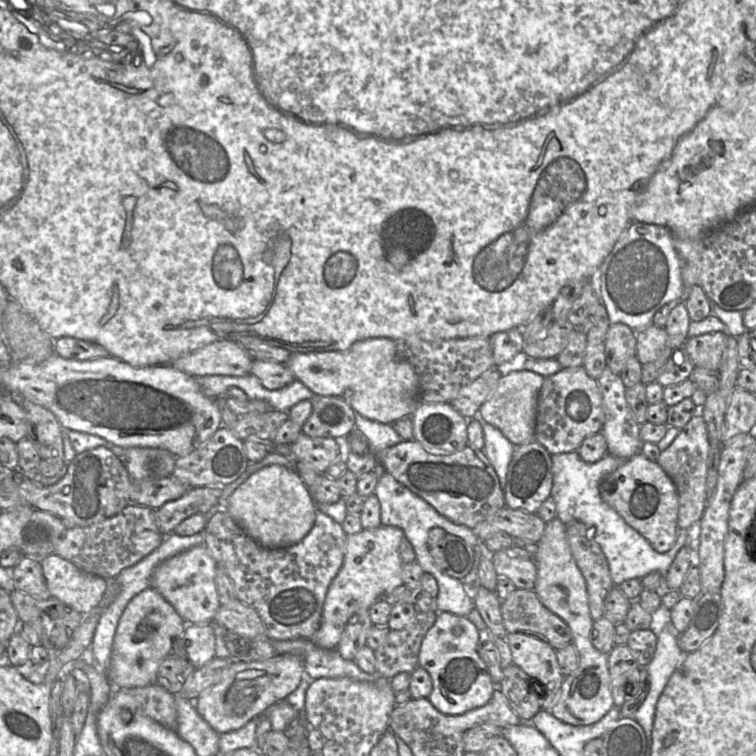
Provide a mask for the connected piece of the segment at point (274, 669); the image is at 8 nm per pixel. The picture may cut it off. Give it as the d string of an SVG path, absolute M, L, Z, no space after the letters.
M280 654L265 661L234 660L223 672L222 679L195 699L195 708L218 734L223 734L267 713L274 704L295 691L304 677L304 662L294 654Z

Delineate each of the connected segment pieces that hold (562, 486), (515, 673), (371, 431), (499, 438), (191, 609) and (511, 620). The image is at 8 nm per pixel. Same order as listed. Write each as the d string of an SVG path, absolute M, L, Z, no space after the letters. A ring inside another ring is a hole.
M577 451L551 455L551 497L556 504L556 517L564 525L578 521L593 531L595 541L607 558L615 586L630 579L641 580L651 572L657 572L665 577L678 551L688 545L691 540L692 531L692 529L678 530L674 546L666 553L658 553L641 534L629 526L612 507L602 500L598 488L599 480L605 474L615 471L624 461L606 454L599 461L588 463L581 459Z
M512 664L503 669L503 678L497 685L505 696L509 707L520 718L521 723L529 723L542 709L542 700L546 693L538 685L538 680L531 678L521 668Z
M354 413L355 429L360 431L367 439L371 451L376 455L377 464L374 471L378 477L383 474L384 468L378 459L379 453L391 446L401 443L403 438L393 429L390 424L383 424L369 420L359 413Z
M480 415L476 419L481 422L484 433L484 447L482 451L490 461L499 478L500 487L504 491L505 498L508 466L516 446L498 428L487 423Z
M204 544L163 561L155 569L151 587L175 609L187 624L213 624L221 606L215 577L217 564Z
M517 589L501 602L507 633L521 632L559 650L572 644L572 632L559 616L547 609L534 590Z

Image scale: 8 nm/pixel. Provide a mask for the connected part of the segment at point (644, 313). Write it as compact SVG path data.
M631 222L604 259L600 270L600 287L596 285L611 324L623 323L642 330L653 322L655 313L686 295L680 260L673 244L674 235L664 226Z

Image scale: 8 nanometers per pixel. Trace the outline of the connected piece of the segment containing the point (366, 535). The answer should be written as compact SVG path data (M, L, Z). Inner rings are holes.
M385 525L347 535L343 564L328 587L320 625L311 639L315 645L336 649L348 620L355 613L370 609L380 595L403 585L399 545L404 536L402 529Z

